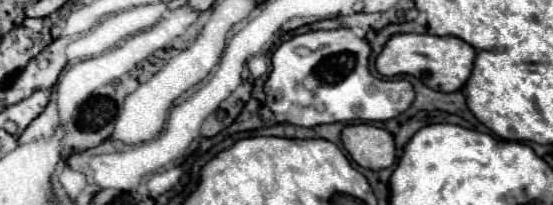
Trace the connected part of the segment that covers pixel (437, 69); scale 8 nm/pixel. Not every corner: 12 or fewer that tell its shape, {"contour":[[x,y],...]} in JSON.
{"contour":[[397,33],[375,59],[383,77],[413,75],[459,91],[475,49],[459,37]]}

